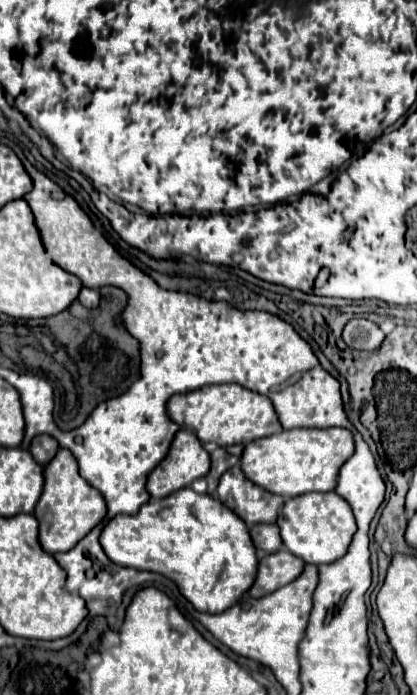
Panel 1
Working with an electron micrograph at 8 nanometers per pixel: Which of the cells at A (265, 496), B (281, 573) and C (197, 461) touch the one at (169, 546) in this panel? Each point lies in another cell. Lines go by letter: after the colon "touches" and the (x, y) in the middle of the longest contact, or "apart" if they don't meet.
A: touches (232, 510)
B: touches (255, 575)
C: touches (171, 493)

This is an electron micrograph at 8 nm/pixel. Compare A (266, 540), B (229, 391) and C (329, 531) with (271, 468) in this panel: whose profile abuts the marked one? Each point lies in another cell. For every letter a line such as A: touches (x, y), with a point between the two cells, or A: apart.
A: apart
B: touches (263, 436)
C: touches (309, 492)

